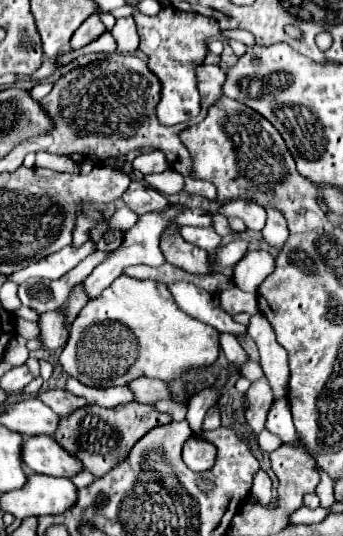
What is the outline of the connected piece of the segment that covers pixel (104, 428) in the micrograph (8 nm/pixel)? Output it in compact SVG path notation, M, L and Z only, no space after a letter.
M136 401L112 407L112 409L88 405L88 407L74 411L70 417L60 419L54 439L66 451L76 455L84 463L86 471L90 471L96 477L102 477L112 467L116 467L116 463L122 463L128 457L128 451L132 451L132 447L138 443L138 439L142 439L148 431L152 431L152 427L166 425L170 421L172 421L170 415L160 413L154 407L142 405Z

